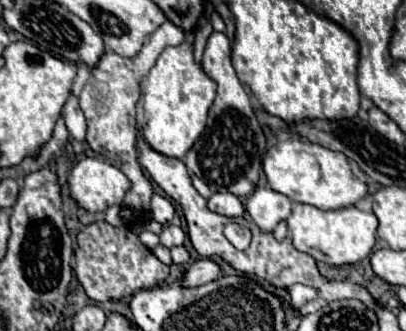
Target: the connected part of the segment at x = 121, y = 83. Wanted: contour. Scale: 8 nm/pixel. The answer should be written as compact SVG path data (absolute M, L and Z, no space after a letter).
M166 21L162 23L148 39L148 43L142 47L142 51L136 57L120 57L116 53L106 53L98 67L90 71L90 79L86 87L80 93L80 109L84 111L88 133L86 141L90 147L104 155L110 161L116 161L124 175L130 179L132 189L124 197L124 207L132 207L136 213L150 211L150 199L152 199L152 185L142 173L142 167L136 159L134 143L136 143L136 103L140 99L140 81L150 71L156 59L168 45L180 45L184 41L184 31L176 27L174 23Z

